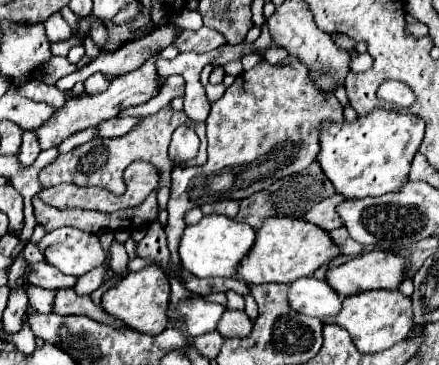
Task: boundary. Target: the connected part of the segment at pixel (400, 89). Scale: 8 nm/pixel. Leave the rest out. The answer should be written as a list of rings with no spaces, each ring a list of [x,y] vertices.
[[[386,81],[378,87],[378,97],[384,99],[386,103],[394,103],[398,107],[408,107],[415,100],[415,95],[402,81]]]

